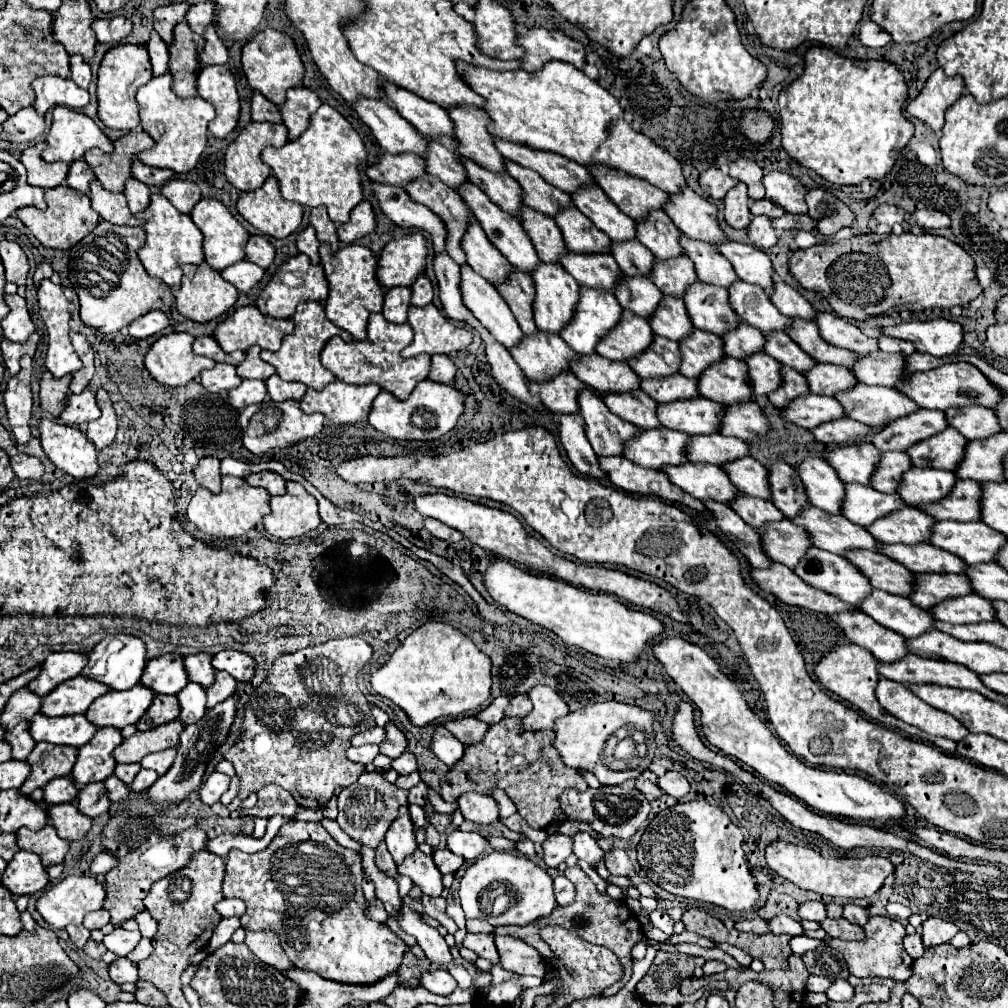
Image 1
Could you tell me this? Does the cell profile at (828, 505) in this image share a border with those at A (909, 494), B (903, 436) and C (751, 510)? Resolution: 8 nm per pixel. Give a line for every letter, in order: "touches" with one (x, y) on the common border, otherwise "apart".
A: apart
B: apart
C: apart

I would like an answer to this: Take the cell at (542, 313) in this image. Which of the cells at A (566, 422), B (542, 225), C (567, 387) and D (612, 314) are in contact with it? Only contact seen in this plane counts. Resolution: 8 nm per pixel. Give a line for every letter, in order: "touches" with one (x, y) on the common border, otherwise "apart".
A: apart
B: touches (549, 262)
C: apart
D: touches (574, 311)

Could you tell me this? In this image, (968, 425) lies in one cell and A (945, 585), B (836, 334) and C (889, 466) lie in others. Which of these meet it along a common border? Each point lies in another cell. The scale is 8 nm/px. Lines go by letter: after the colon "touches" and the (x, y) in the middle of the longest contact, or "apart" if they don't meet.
A: apart
B: apart
C: apart

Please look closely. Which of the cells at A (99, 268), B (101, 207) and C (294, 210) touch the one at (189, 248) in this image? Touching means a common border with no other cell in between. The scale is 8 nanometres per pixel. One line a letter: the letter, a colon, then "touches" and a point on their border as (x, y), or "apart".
A: touches (141, 260)
B: touches (139, 219)
C: apart

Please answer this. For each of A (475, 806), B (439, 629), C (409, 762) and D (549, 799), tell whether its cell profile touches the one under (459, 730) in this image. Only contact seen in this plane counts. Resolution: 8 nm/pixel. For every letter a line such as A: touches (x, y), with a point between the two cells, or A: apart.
A: apart
B: touches (450, 719)
C: apart
D: touches (481, 738)

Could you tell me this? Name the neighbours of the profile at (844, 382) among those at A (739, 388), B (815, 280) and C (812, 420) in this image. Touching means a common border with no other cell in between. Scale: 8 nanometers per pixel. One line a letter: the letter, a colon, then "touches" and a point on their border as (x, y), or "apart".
A: apart
B: apart
C: touches (821, 394)

